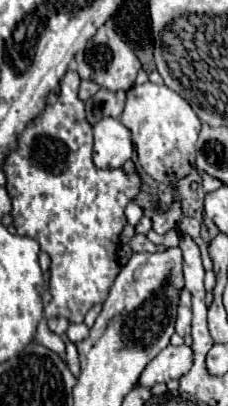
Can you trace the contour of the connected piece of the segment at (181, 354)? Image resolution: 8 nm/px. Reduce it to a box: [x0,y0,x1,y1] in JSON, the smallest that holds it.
[139,346,193,386]

